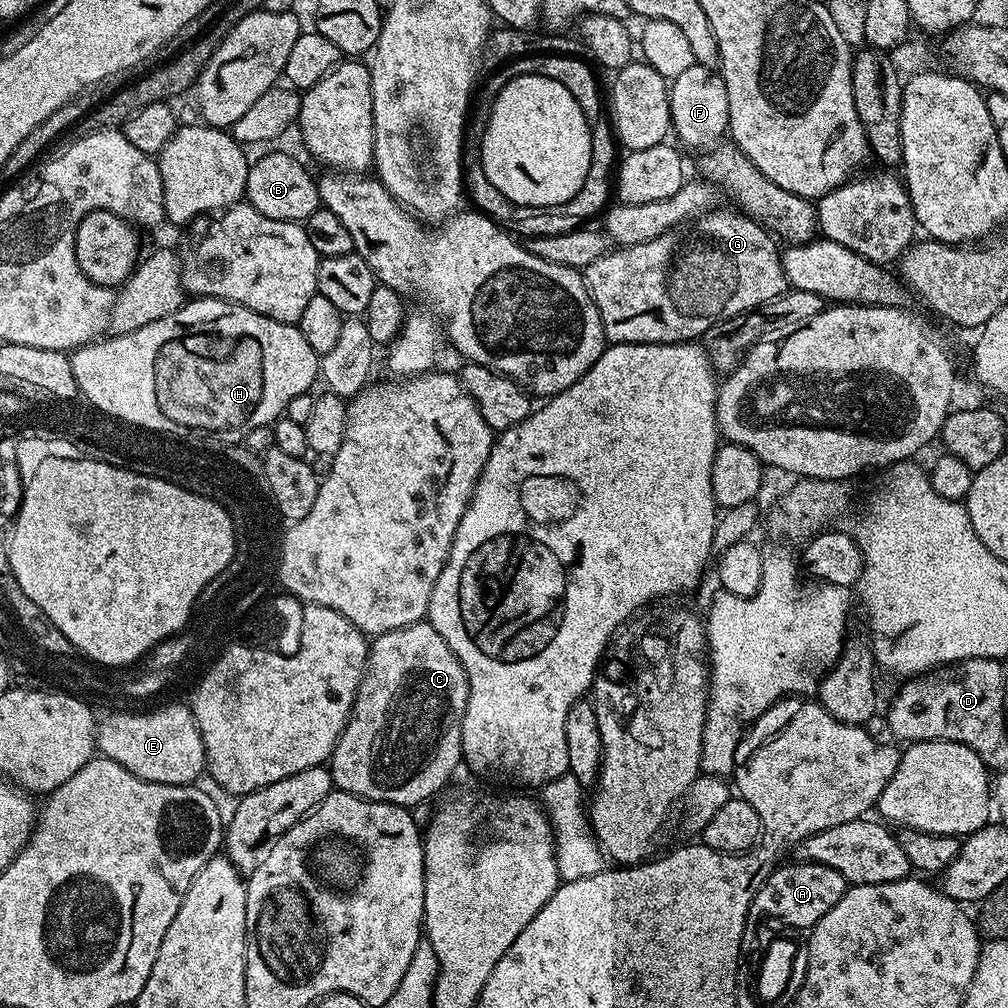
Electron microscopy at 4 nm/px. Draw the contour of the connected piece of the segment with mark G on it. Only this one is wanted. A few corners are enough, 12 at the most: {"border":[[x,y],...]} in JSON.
{"border":[[713,210],[583,268],[608,344],[683,344],[789,291]]}

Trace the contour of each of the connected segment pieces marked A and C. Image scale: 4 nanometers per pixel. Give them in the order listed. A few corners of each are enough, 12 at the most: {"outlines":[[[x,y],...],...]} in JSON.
{"outlines":[[[781,863],[753,917],[811,930],[850,885],[830,866]],[[427,622],[375,637],[332,783],[413,806],[461,767],[468,679]]]}

